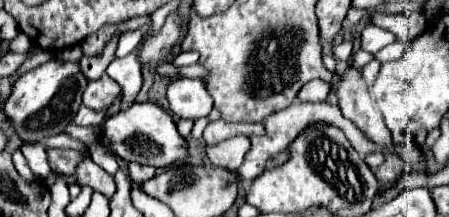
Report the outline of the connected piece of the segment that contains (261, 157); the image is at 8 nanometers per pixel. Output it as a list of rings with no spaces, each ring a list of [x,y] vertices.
[[[292,103],[290,107],[282,109],[280,113],[272,113],[270,117],[266,117],[264,121],[264,127],[266,127],[266,133],[262,137],[250,137],[252,141],[252,149],[245,156],[245,160],[240,169],[237,170],[240,173],[240,177],[244,181],[252,181],[252,177],[258,177],[258,173],[262,173],[266,169],[266,164],[271,160],[274,155],[278,155],[280,151],[286,149],[286,145],[290,145],[290,141],[294,141],[294,137],[298,137],[298,133],[314,123],[314,121],[330,121],[334,125],[338,125],[340,129],[344,129],[346,137],[350,139],[350,143],[354,145],[354,149],[358,149],[360,157],[364,157],[366,153],[370,151],[382,151],[378,149],[378,145],[370,145],[370,141],[366,141],[366,137],[362,137],[362,133],[358,133],[358,129],[354,129],[354,125],[350,125],[350,121],[346,121],[346,117],[342,117],[342,112],[338,105],[332,105],[330,103]]]

